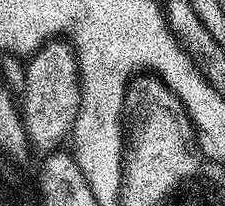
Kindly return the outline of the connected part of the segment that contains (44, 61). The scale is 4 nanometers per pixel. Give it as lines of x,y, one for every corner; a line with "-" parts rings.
54,39
40,46
25,65
25,87
19,94
21,121
25,125
30,146
41,155
60,150
72,134
73,124
81,110
81,89
76,57
70,46

